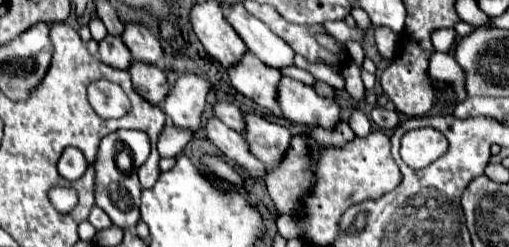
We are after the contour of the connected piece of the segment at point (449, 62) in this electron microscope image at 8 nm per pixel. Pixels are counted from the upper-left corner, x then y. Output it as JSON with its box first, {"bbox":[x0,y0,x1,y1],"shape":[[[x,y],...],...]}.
{"bbox":[428,52,466,102],"shape":[[[432,52],[428,73],[432,79],[436,79],[438,82],[450,85],[453,88],[456,102],[462,102],[462,100],[466,98],[466,92],[464,92],[464,70],[458,66],[458,62],[454,60],[452,54],[446,54],[446,52]]]}

